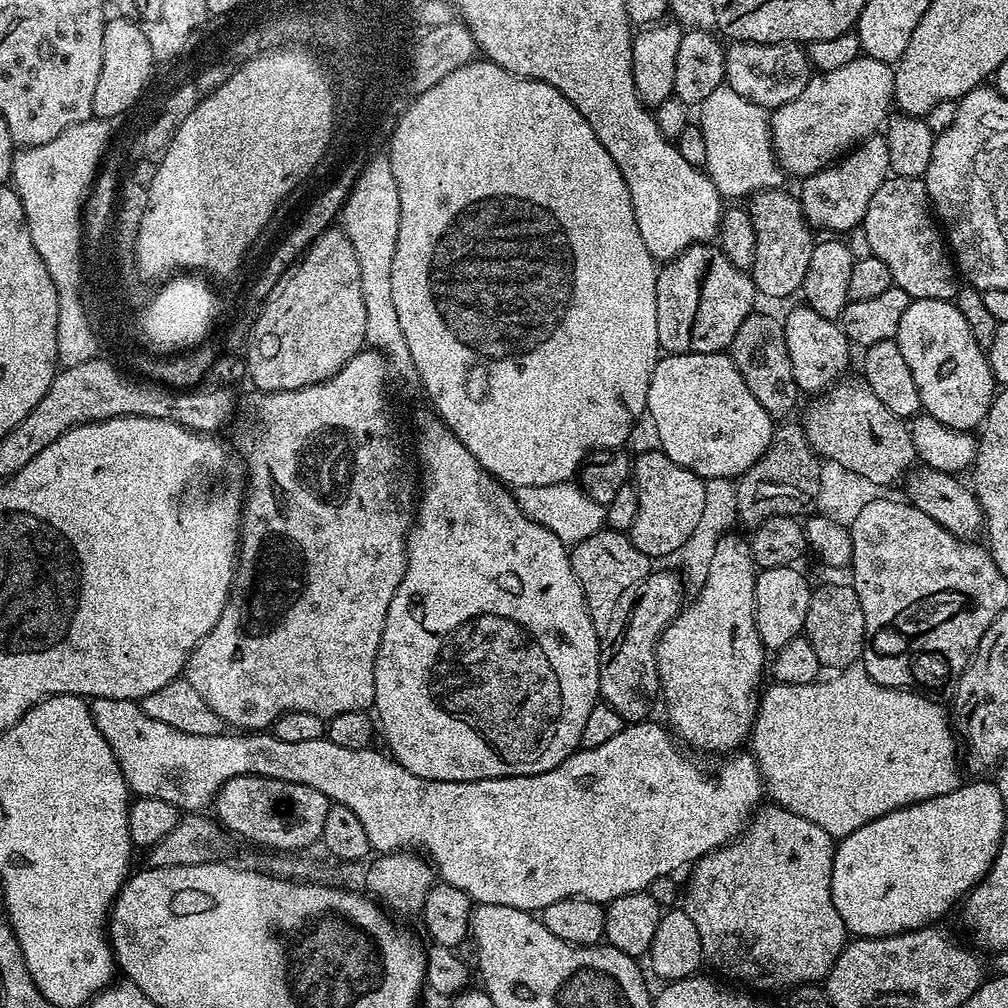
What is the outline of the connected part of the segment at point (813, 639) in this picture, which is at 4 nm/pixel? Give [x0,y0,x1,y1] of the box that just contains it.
[803,583,866,670]

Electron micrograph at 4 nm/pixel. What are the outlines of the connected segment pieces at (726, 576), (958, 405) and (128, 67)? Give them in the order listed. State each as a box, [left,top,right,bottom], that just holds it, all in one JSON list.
[[656,531,766,752],[895,300,998,432],[93,18,149,117]]

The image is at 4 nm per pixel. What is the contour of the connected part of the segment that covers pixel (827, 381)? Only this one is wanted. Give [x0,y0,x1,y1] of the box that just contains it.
[782,306,850,393]

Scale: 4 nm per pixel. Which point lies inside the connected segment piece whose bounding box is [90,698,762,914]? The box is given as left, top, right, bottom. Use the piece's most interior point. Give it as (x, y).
(604, 823)

